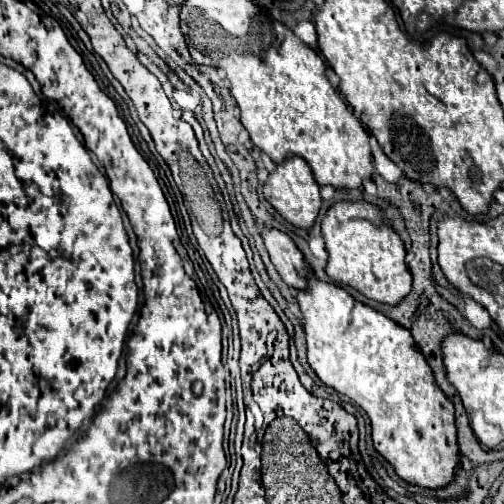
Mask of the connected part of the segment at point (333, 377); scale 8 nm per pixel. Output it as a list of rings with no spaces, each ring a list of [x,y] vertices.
[[[308,278],[308,290],[298,292],[296,300],[304,316],[308,362],[312,370],[326,386],[346,394],[350,400],[364,408],[372,424],[372,442],[376,452],[382,454],[394,466],[394,472],[408,484],[432,490],[452,484],[456,468],[460,466],[454,406],[436,384],[434,374],[412,334],[384,314],[354,300],[344,288],[322,282],[318,278]]]

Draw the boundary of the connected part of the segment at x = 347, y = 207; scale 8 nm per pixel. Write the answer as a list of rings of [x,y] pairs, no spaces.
[[[338,202],[322,220],[328,264],[326,274],[336,284],[346,284],[380,304],[398,304],[412,288],[412,276],[406,268],[404,244],[400,236],[380,220],[380,210],[366,202]]]

